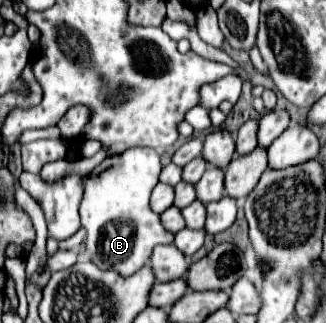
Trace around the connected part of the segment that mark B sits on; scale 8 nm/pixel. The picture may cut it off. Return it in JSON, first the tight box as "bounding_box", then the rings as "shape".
{"bounding_box":[80,147,174,275],"shape":[[[132,147],[122,155],[106,157],[88,177],[80,205],[82,227],[86,229],[86,253],[100,269],[116,269],[132,275],[150,261],[156,245],[168,245],[174,235],[162,225],[160,215],[150,209],[150,193],[162,171],[160,155],[150,147]]]}

